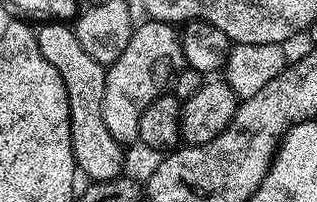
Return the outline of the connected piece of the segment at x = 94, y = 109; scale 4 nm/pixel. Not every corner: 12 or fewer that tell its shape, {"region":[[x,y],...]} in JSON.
{"region":[[72,25],[36,27],[67,88],[78,171],[122,177],[122,143],[103,124],[106,67]]}

